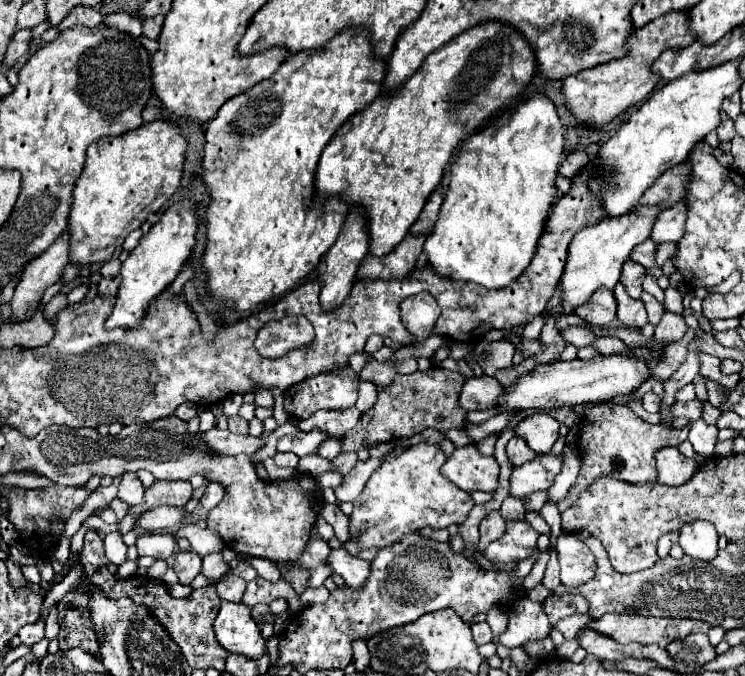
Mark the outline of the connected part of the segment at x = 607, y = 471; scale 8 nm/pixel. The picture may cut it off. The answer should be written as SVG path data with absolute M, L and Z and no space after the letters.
M595 404L585 408L585 416L579 428L579 452L581 452L581 470L575 480L575 484L569 488L569 500L561 500L557 504L559 512L563 512L567 506L571 506L583 490L587 490L595 480L609 476L617 478L629 484L655 484L655 452L665 446L681 444L687 438L687 426L683 430L673 430L665 426L653 426L645 420L641 420L635 412L631 412L629 404Z

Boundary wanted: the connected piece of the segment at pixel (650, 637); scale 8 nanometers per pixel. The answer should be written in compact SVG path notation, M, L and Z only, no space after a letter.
M603 614L601 618L591 620L587 628L603 636L609 636L619 644L629 644L635 640L639 644L657 644L665 648L673 640L679 640L691 632L707 632L709 624L701 620L687 620L687 618L647 618L639 614Z

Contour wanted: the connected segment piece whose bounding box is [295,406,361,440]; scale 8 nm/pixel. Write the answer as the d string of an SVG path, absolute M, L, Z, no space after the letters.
M355 406L347 410L317 410L313 416L299 420L295 428L299 428L301 432L313 430L313 428L327 428L327 432L331 432L331 438L337 440L349 434L357 426L359 418L361 418L361 412Z

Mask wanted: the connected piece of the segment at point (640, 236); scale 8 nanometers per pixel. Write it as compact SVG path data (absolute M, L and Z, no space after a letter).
M641 208L641 212L635 212L635 216L615 216L605 218L595 226L583 228L569 244L569 256L565 264L565 272L561 276L561 314L575 312L581 304L585 304L591 294L599 288L613 290L621 276L621 266L629 258L631 250L649 238L651 224L655 222L659 214L651 212L651 208Z

